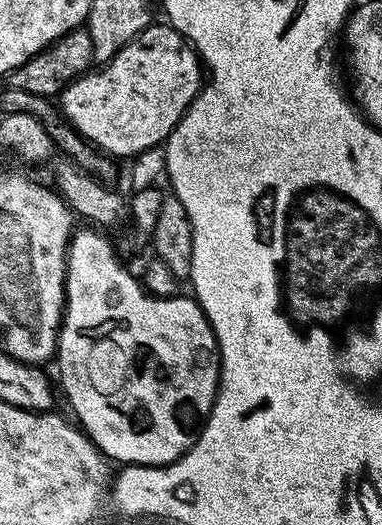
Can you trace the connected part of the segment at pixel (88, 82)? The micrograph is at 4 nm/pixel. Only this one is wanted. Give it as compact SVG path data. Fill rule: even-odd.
M160 22L143 29L143 33L123 45L123 49L119 49L109 63L82 75L59 96L59 110L65 122L70 123L86 143L106 156L136 157L145 150L162 146L203 89L203 64L197 57L196 49L168 22Z

